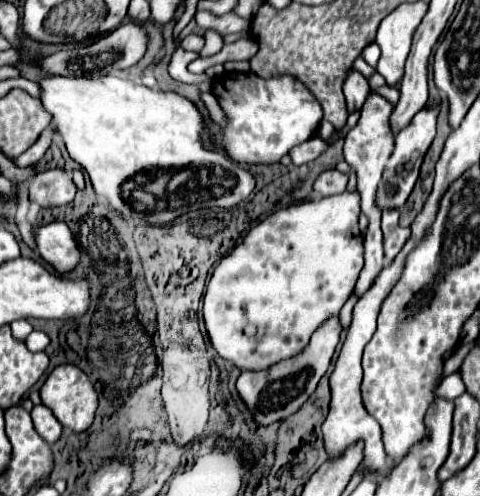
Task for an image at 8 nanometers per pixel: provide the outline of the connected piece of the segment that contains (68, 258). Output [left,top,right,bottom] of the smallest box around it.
[36,222,80,276]

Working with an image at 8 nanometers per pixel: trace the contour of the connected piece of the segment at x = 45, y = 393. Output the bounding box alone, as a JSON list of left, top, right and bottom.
[40,364,98,432]

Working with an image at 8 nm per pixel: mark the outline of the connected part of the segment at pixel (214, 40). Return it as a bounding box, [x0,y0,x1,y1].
[200,30,224,58]

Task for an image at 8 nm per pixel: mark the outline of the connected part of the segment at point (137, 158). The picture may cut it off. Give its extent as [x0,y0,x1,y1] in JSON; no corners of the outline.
[36,74,232,216]

